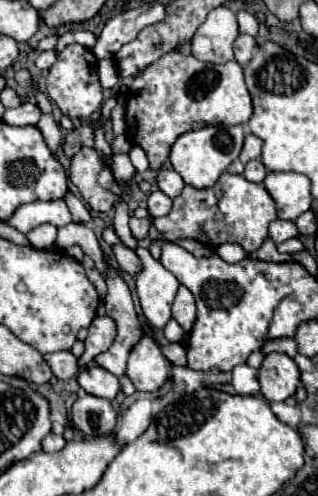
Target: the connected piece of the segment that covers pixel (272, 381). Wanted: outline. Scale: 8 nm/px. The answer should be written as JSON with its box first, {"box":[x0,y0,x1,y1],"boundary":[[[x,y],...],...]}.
{"box":[259,353,299,403],"boundary":[[[269,353],[259,369],[259,383],[261,393],[269,403],[285,401],[295,395],[299,385],[299,369],[291,357],[283,353]]]}

